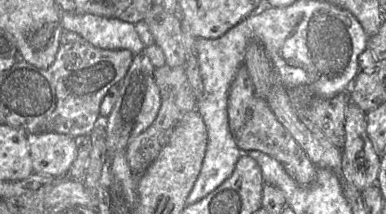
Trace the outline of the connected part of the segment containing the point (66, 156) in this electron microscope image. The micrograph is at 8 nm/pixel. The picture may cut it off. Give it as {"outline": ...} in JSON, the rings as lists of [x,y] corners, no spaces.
{"outline":[[[56,132],[26,135],[34,173],[51,176],[68,175],[78,151],[73,137]]]}

